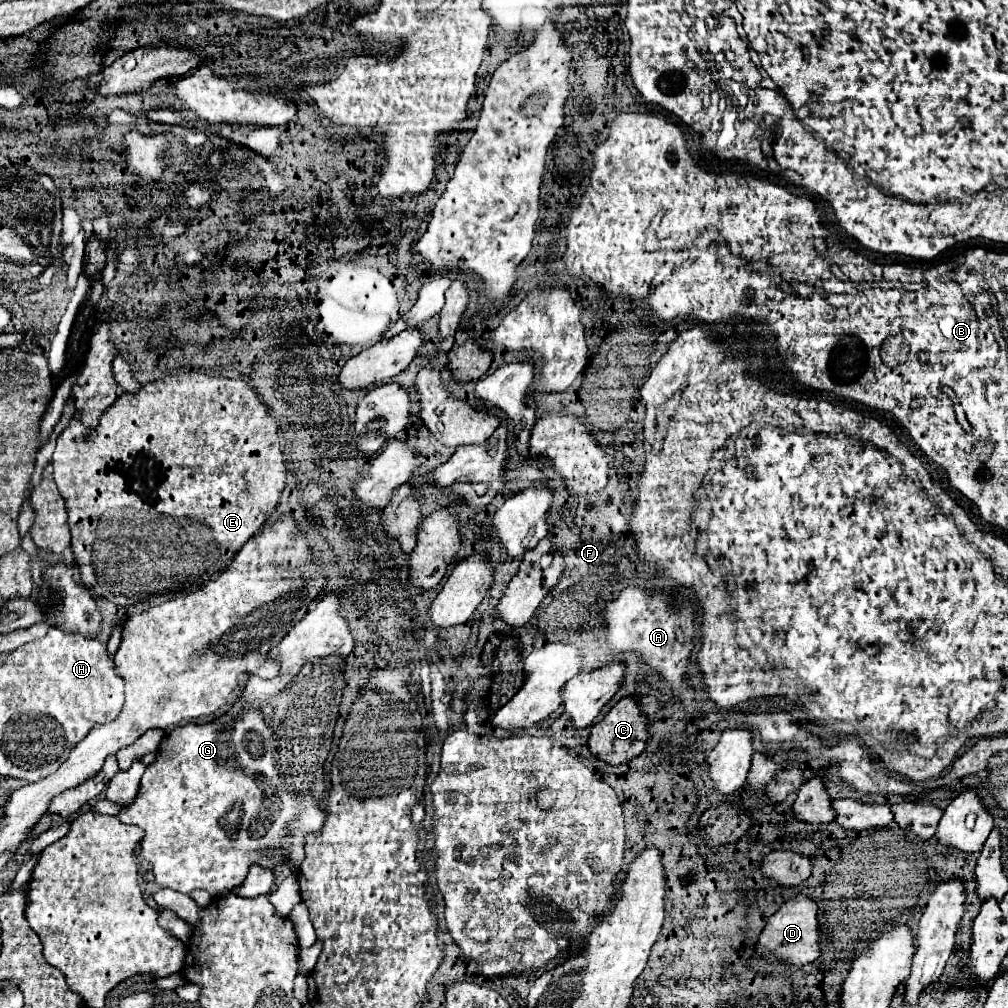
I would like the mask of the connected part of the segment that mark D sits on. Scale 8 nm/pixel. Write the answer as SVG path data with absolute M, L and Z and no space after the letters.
M797 894L795 898L787 900L777 914L773 914L761 934L759 952L767 952L769 960L785 960L797 968L817 960L821 956L821 928L819 928L819 918L817 918L817 900L811 896Z

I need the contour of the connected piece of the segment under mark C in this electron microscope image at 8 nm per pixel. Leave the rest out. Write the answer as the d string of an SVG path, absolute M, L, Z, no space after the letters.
M625 696L621 698L611 710L609 714L591 728L591 734L589 734L589 748L591 752L601 758L603 762L609 762L609 764L623 764L623 762L629 762L633 758L637 758L643 750L645 750L645 744L647 744L647 736L649 736L649 718L643 716L641 708L639 708L639 702L633 698L633 696Z

